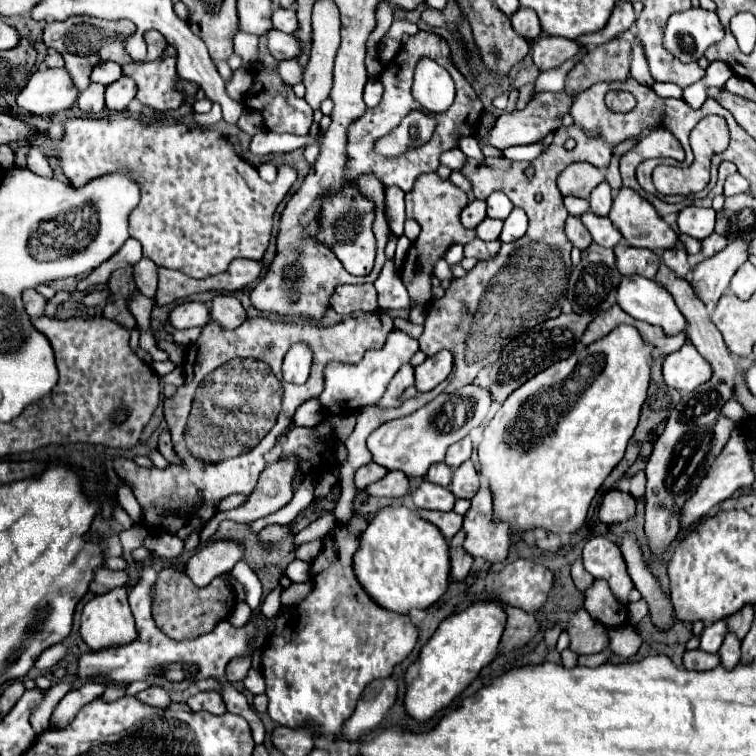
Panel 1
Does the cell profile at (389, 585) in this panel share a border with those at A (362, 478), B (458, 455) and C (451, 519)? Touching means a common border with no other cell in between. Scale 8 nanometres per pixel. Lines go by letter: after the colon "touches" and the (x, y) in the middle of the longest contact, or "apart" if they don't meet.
A: apart
B: apart
C: touches (433, 525)

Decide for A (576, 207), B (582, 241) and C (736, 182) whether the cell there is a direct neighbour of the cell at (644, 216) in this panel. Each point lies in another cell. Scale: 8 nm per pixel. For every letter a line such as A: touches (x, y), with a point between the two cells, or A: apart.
A: apart
B: apart
C: apart

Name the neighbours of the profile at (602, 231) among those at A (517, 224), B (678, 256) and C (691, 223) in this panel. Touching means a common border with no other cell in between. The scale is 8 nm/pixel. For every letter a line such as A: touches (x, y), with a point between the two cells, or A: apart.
A: apart
B: apart
C: apart

